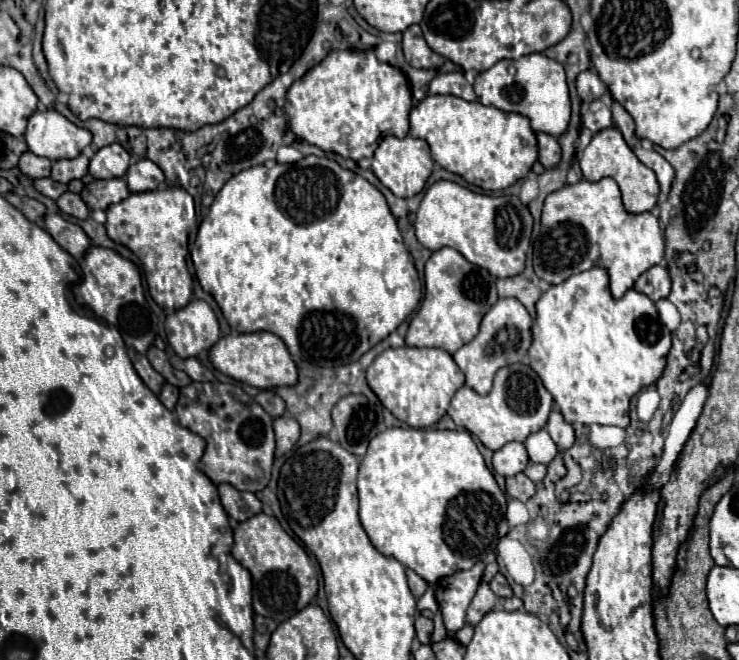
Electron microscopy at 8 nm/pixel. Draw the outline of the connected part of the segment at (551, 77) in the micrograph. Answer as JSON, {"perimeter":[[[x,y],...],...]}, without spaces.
{"perimeter":[[[529,53],[519,59],[501,59],[491,69],[481,71],[475,77],[473,87],[479,103],[529,117],[531,129],[535,133],[549,133],[553,137],[559,137],[567,131],[571,105],[569,89],[565,89],[565,71],[561,63],[549,59],[543,53]]]}

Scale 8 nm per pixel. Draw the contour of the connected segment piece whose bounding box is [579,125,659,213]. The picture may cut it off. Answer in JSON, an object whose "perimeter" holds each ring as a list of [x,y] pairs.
{"perimeter":[[[613,125],[607,127],[599,133],[593,135],[591,143],[587,145],[587,149],[583,151],[583,159],[579,161],[583,177],[589,181],[599,181],[603,177],[611,177],[617,181],[621,193],[623,193],[623,205],[629,213],[643,213],[643,211],[651,211],[657,205],[659,199],[659,183],[655,177],[655,171],[649,169],[647,165],[643,165],[637,155],[629,149],[629,145],[625,143],[621,131]]]}

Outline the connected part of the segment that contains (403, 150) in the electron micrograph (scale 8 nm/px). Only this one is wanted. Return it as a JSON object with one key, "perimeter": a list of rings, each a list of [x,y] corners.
{"perimeter":[[[385,137],[379,147],[375,149],[375,159],[381,163],[381,167],[385,171],[375,171],[377,179],[389,187],[397,197],[413,197],[419,191],[423,191],[431,169],[433,169],[433,159],[429,153],[429,145],[423,139],[415,139],[415,137],[405,137],[405,139],[397,139],[397,137]]]}

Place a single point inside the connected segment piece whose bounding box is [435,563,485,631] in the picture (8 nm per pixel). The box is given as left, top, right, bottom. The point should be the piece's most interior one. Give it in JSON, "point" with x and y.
{"point":[454,593]}

